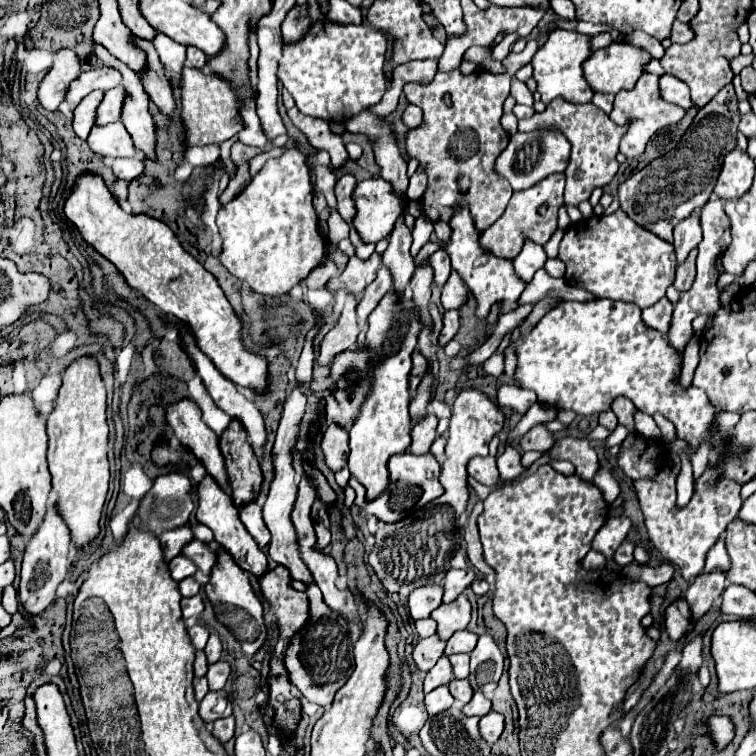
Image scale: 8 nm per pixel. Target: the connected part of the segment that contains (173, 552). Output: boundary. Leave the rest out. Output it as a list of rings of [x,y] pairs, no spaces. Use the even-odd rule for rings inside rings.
[[[180,526],[176,530],[168,530],[168,532],[162,532],[158,536],[160,544],[162,544],[162,550],[164,550],[164,560],[170,562],[174,556],[178,556],[178,552],[182,550],[184,544],[188,544],[192,540],[192,532],[186,526]]]

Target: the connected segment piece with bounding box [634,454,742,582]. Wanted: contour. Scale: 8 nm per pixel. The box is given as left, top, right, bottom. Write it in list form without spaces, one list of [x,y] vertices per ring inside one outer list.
[[[676,454],[670,456],[666,468],[652,480],[634,480],[634,490],[638,494],[638,502],[644,514],[644,526],[648,530],[652,546],[660,552],[664,560],[674,564],[684,580],[694,580],[698,572],[704,570],[706,552],[716,544],[718,536],[726,530],[726,526],[738,516],[742,500],[740,486],[732,480],[724,480],[720,486],[708,486],[714,478],[714,470],[706,470],[696,482],[696,492],[688,506],[676,508],[676,474],[680,470],[680,458]]]

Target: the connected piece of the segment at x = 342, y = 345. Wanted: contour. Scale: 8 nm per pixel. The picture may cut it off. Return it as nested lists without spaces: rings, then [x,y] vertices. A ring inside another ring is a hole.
[[[350,296],[346,300],[346,306],[338,318],[338,324],[320,342],[320,350],[318,350],[318,358],[316,358],[316,362],[320,366],[330,364],[330,360],[336,354],[340,354],[356,344],[356,338],[360,332],[360,328],[356,326],[356,310],[354,310],[356,302],[358,302],[356,296]]]

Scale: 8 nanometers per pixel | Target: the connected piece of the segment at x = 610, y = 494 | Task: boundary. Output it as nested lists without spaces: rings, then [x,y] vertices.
[[[601,467],[600,472],[594,476],[594,484],[602,490],[604,494],[604,500],[608,504],[612,504],[616,500],[616,496],[620,494],[620,488],[618,488],[618,482],[610,476],[610,472],[607,469]]]

